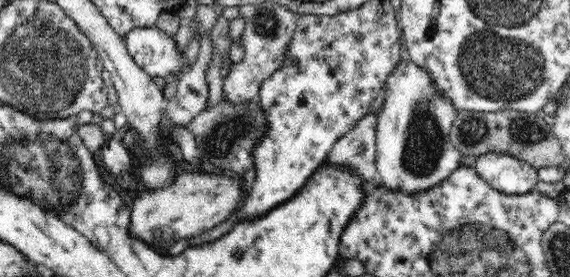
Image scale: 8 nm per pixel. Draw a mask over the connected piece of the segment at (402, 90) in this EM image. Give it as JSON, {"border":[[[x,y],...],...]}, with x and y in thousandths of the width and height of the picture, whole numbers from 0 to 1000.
{"border":[[[702,220],[689,253],[689,271],[674,300],[674,372],[663,401],[663,451],[660,451],[658,592],[667,657],[679,682],[704,690],[716,704],[737,697],[737,690],[772,668],[779,646],[793,632],[796,610],[809,599],[812,560],[791,513],[791,458],[802,401],[796,394],[795,372],[789,372],[784,350],[779,350],[767,321],[751,253],[733,245],[723,220]]]}

